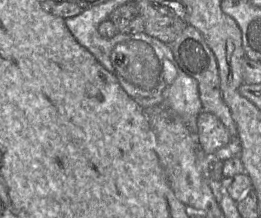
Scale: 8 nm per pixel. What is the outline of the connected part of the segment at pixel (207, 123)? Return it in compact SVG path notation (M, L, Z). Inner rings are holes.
M202 111L197 118L198 142L207 157L232 140L228 129L214 114Z

